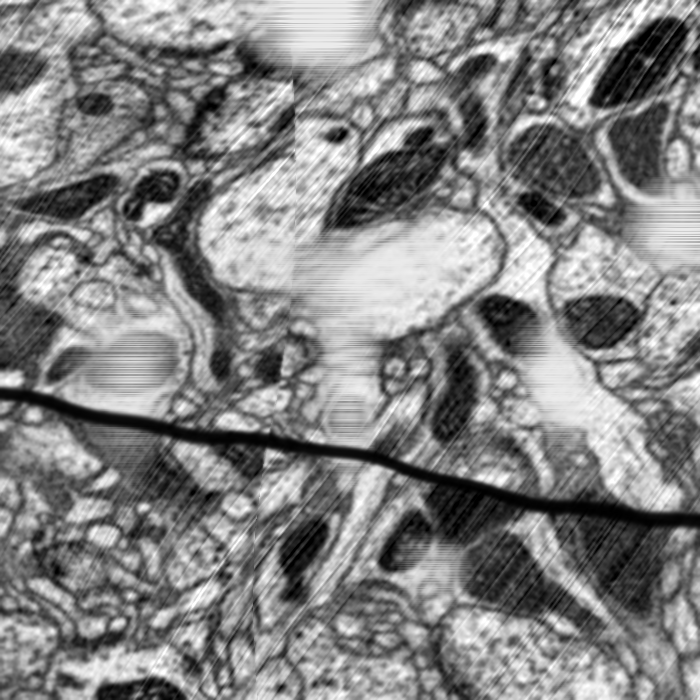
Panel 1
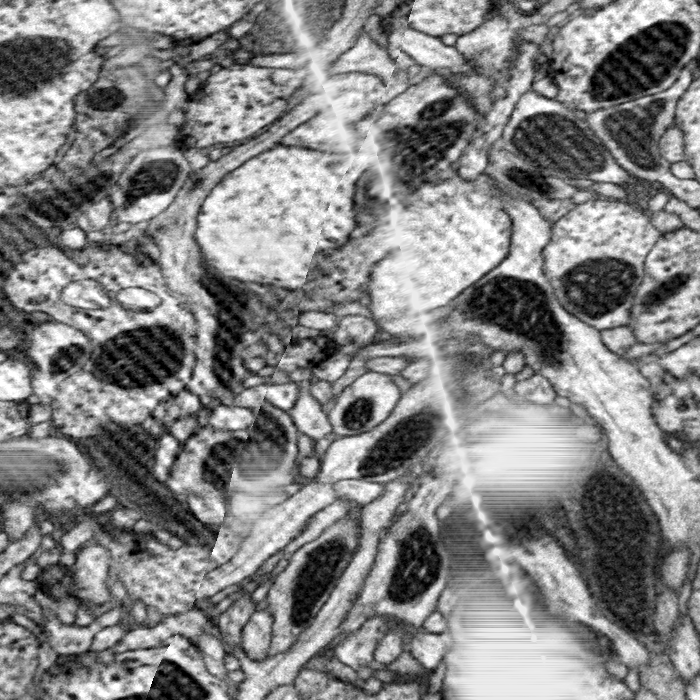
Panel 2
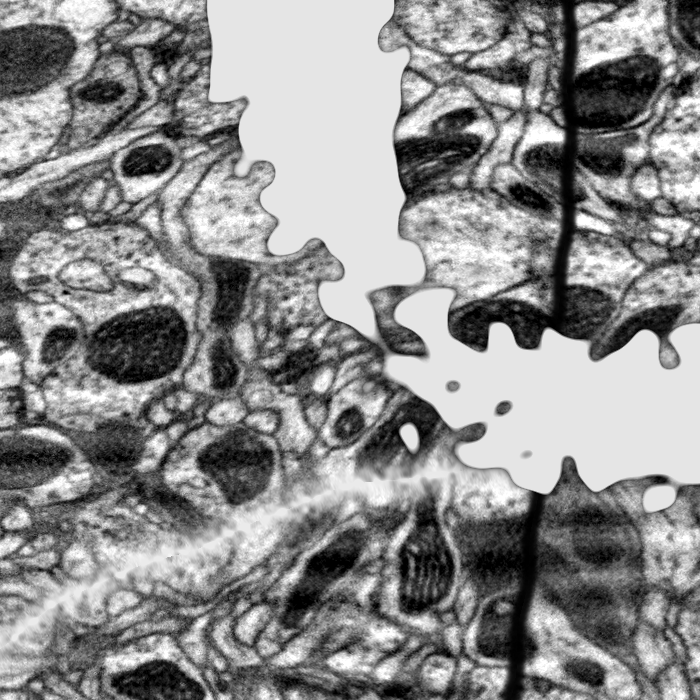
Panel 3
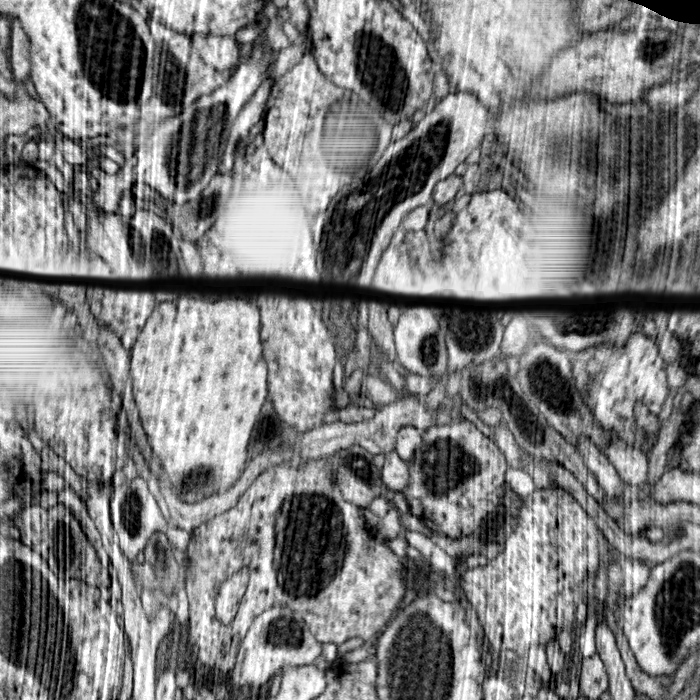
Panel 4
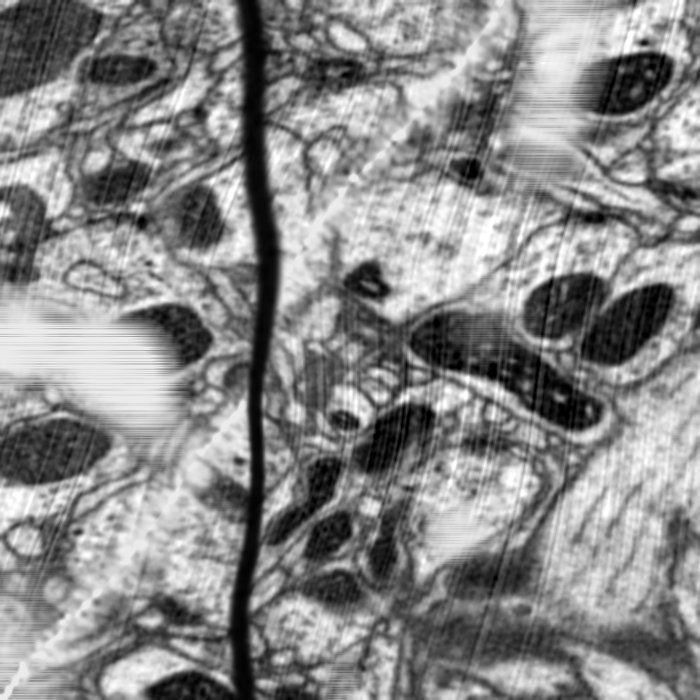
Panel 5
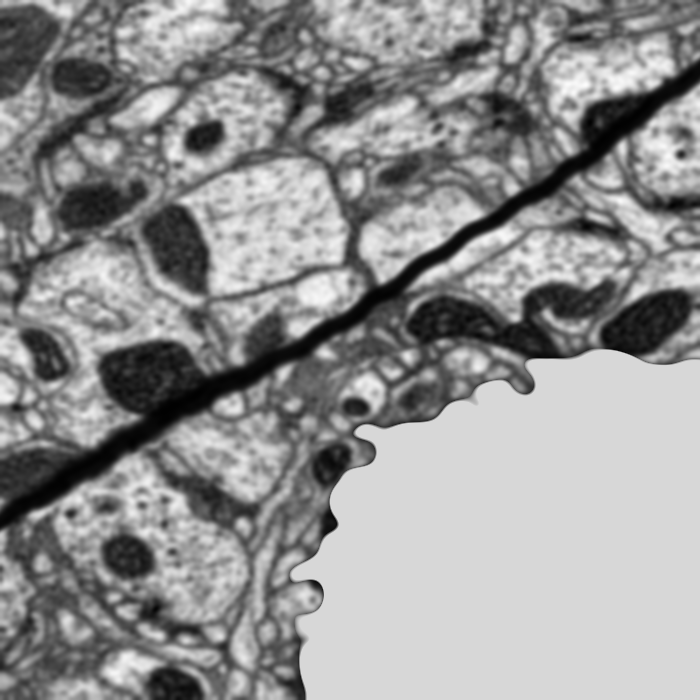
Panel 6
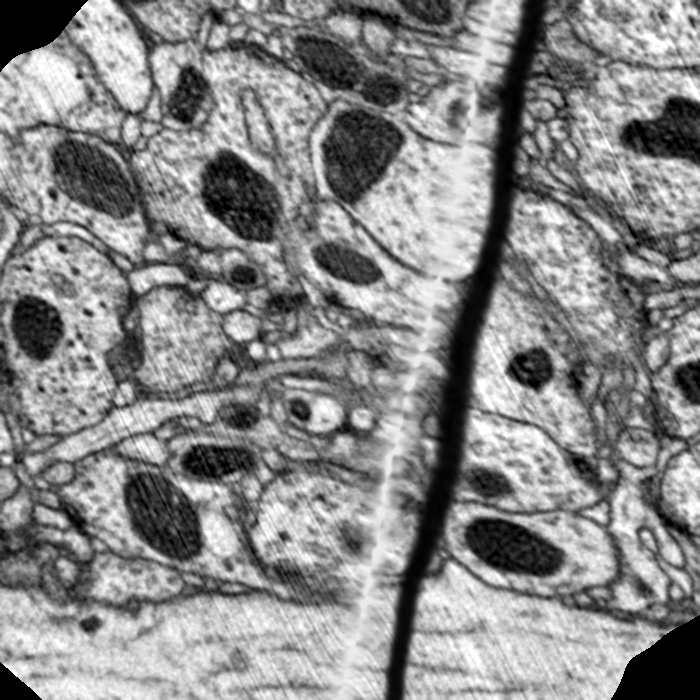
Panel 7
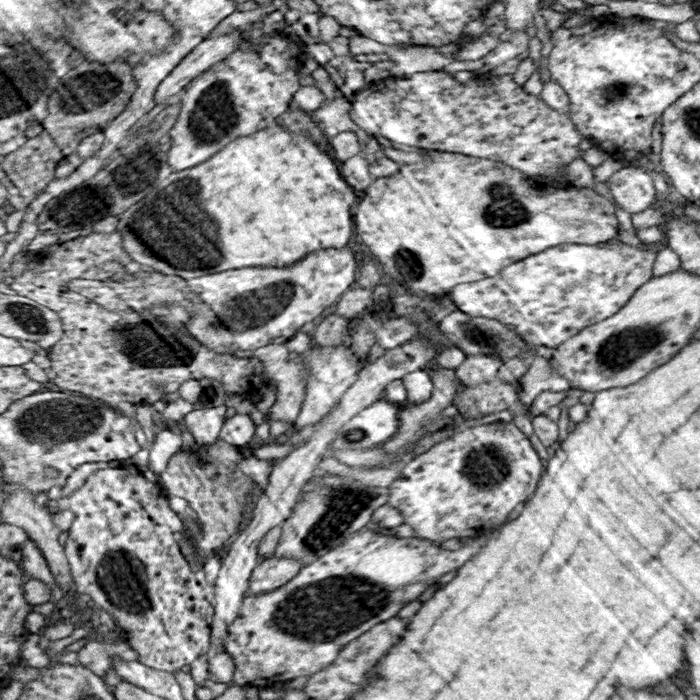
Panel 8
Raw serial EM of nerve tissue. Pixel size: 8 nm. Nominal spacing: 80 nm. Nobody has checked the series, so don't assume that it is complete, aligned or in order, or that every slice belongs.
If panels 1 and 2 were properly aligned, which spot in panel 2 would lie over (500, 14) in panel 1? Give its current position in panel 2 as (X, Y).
(505, 1)

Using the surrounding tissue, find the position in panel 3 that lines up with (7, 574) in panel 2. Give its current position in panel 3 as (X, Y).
(5, 555)

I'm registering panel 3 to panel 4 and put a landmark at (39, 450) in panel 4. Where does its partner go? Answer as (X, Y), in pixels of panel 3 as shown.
(188, 68)

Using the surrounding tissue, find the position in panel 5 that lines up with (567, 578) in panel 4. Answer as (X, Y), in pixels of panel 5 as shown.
(188, 577)

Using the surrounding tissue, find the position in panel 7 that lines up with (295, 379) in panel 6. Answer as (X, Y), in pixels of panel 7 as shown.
(314, 362)

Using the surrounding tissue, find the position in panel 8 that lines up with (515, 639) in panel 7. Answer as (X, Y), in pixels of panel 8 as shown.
(687, 402)

